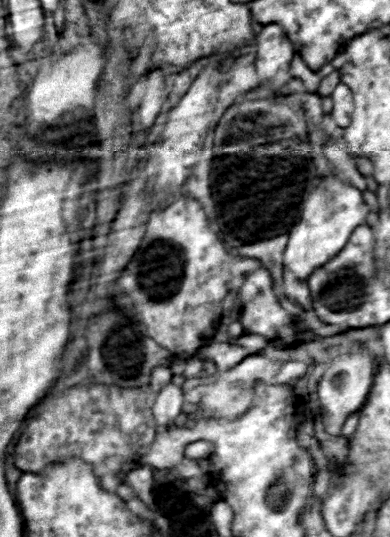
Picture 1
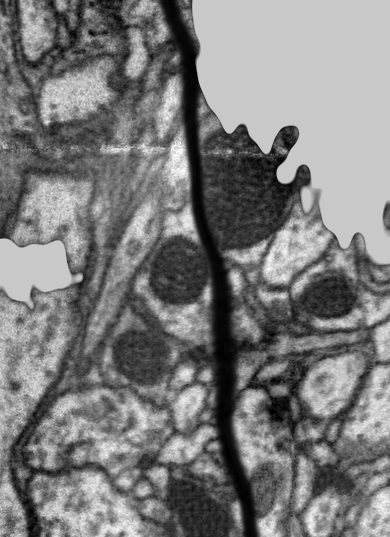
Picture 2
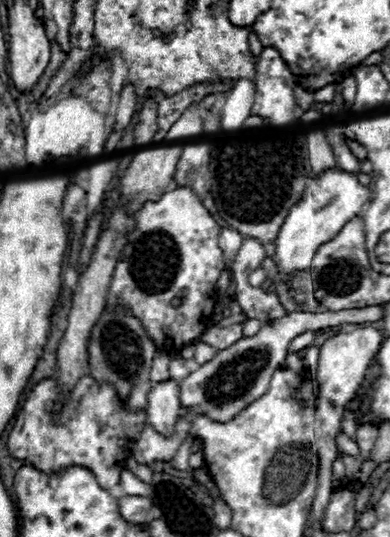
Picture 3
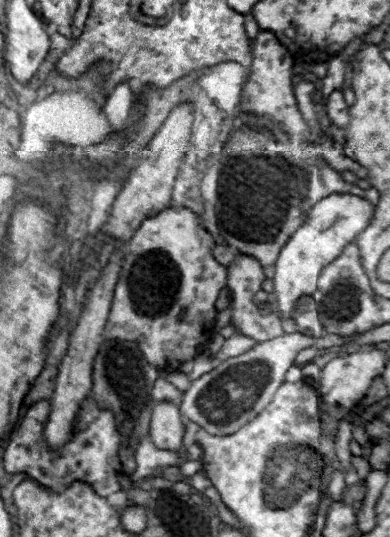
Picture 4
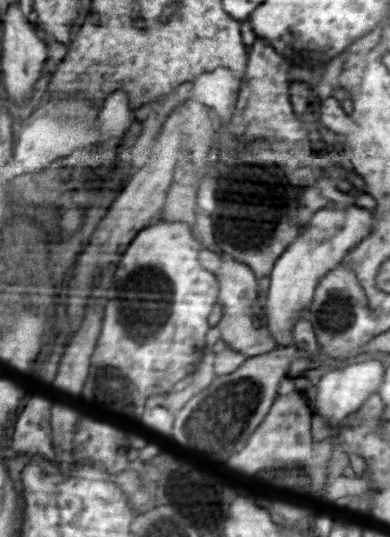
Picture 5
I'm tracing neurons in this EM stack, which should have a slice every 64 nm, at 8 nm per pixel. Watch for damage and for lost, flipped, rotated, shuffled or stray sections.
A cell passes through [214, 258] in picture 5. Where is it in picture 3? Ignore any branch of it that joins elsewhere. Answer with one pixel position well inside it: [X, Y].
[230, 241]

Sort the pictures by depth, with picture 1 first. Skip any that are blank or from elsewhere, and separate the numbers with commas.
1, 2, 3, 4, 5

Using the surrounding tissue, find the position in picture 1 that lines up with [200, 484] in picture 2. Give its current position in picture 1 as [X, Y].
[182, 487]

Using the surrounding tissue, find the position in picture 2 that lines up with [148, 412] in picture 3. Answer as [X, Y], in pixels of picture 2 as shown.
[168, 420]

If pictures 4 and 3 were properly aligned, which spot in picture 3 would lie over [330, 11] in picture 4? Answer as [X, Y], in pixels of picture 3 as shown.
[332, 32]

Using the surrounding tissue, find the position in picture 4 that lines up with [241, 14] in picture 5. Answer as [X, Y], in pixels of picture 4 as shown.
[244, 7]

